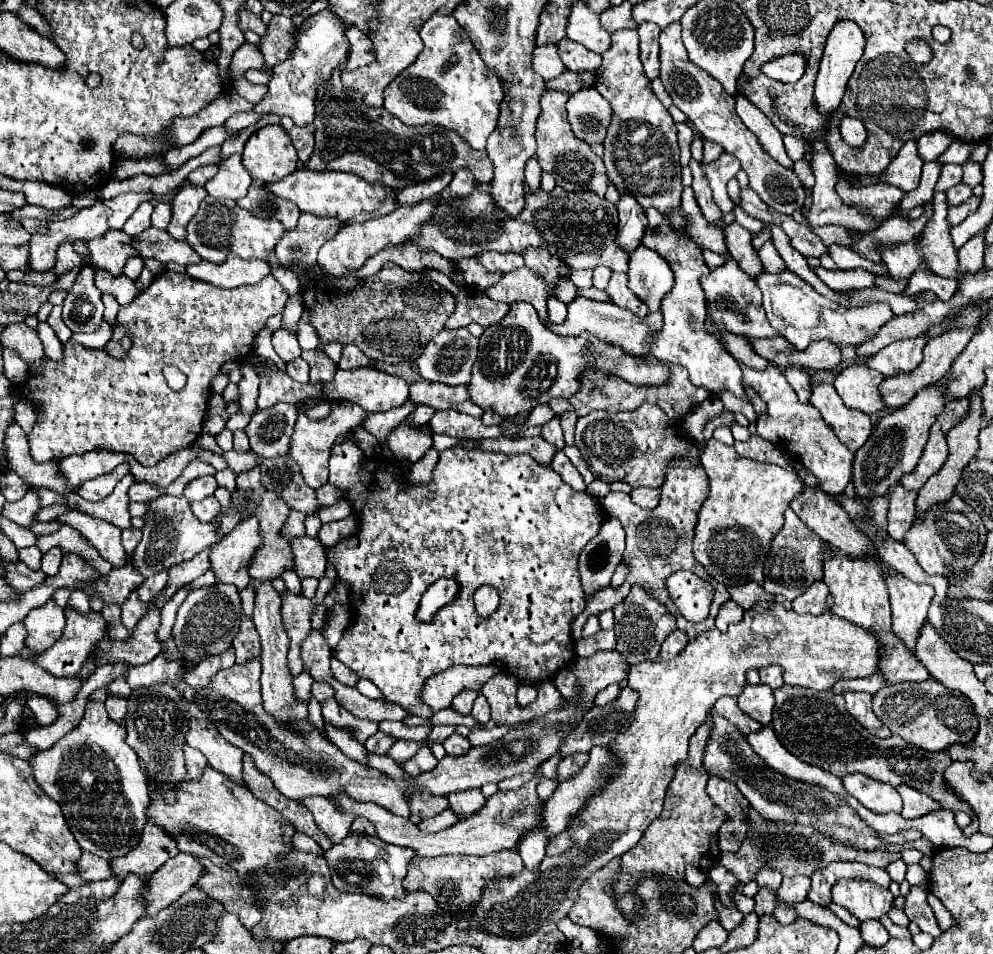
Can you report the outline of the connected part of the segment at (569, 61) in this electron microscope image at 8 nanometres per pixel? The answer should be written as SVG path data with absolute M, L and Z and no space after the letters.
M571 39L559 41L559 55L565 63L565 67L573 73L595 73L601 67L601 55L585 49L579 43L573 43Z

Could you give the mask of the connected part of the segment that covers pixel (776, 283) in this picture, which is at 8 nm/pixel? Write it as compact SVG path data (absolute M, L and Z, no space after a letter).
M791 271L785 273L761 273L757 277L757 285L763 293L763 307L767 309L767 317L773 329L779 331L795 349L803 351L809 343L827 339L839 347L857 347L875 337L875 333L893 318L893 312L885 303L865 305L859 309L845 309L835 301L825 301L809 283L797 277Z

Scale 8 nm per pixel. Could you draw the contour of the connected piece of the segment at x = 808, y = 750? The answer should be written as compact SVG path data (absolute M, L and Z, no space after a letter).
M783 685L775 691L775 709L771 727L783 747L795 755L797 759L817 765L835 777L845 777L849 773L863 773L875 781L889 783L889 785L909 785L943 805L953 813L965 811L975 821L977 815L969 805L961 801L947 785L945 785L945 769L953 763L951 757L943 753L927 753L901 737L879 739L869 733L863 725L859 725L845 709L845 701L841 695L833 691L813 691L805 687L791 687Z

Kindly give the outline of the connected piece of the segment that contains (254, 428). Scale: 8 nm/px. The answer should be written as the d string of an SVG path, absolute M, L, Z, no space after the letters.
M277 403L269 409L255 411L245 433L251 441L251 451L259 457L277 457L289 453L289 439L297 419L297 407Z

